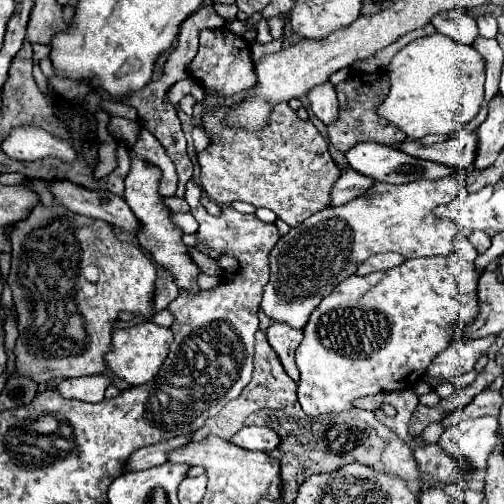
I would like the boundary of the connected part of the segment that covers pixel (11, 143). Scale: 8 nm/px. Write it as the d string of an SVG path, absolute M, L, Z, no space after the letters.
M35 126L13 128L3 142L3 152L15 160L39 160L47 156L61 158L65 162L75 160L75 152L69 142L51 136Z

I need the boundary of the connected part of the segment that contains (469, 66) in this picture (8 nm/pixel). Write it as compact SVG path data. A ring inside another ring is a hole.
M441 34L409 42L393 56L393 60L387 66L387 72L391 78L391 90L377 112L381 118L401 128L411 140L421 140L427 134L455 134L459 128L469 124L479 114L481 104L485 100L485 58L473 46L463 46L457 40L449 40Z

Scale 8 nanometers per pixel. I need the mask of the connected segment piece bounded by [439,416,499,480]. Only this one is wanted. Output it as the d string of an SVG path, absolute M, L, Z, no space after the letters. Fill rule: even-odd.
M479 416L467 422L449 426L447 432L439 438L439 444L445 452L467 462L475 468L469 480L477 480L481 468L487 464L487 456L495 450L499 420L495 416Z

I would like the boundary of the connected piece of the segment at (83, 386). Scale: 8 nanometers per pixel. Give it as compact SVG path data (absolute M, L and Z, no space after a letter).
M85 376L85 378L65 378L57 384L57 392L65 398L81 398L89 402L99 402L105 398L105 388L111 384L107 376Z

